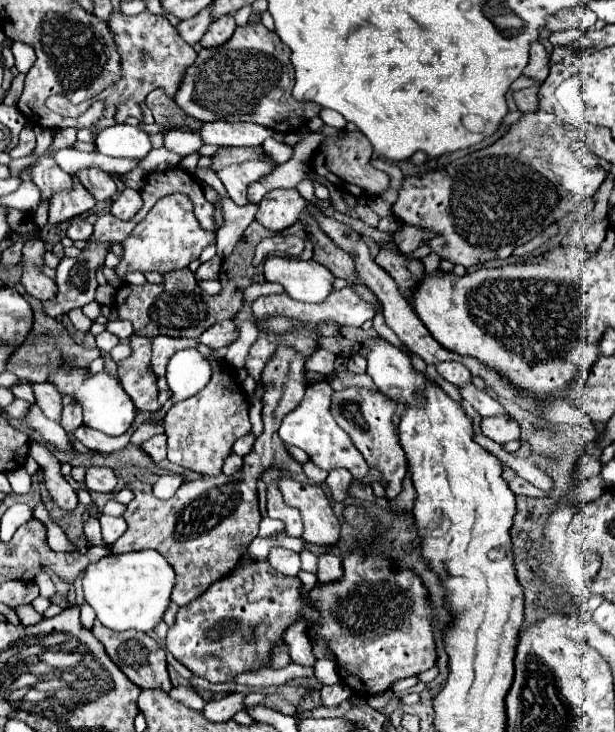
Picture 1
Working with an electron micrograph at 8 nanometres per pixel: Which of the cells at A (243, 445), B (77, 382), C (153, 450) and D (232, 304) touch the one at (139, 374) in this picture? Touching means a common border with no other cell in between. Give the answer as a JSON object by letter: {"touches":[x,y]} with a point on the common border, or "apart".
{"A":"apart","B":{"touches":[127,393]},"C":"apart","D":{"touches":[142,336]}}

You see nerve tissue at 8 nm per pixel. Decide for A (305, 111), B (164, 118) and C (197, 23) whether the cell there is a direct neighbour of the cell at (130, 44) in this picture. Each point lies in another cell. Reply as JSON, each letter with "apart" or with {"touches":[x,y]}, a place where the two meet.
{"A":{"touches":[184,74]},"B":{"touches":[147,96]},"C":{"touches":[182,38]}}

